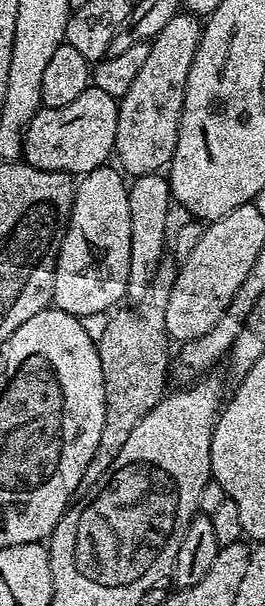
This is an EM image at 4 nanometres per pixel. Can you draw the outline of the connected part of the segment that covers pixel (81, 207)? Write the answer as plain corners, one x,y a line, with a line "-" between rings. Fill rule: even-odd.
108,164
100,165
95,171
84,174
76,182
69,226
65,229
65,238
57,252
52,304
78,319
93,317
104,309
112,310
118,304
116,301
126,296
129,288
127,283
127,271
131,263
129,185
116,168
113,168
114,170
109,168

